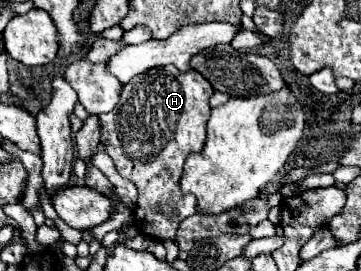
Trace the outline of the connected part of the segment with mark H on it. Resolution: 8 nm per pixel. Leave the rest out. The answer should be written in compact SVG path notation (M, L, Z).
M163 66L163 68L151 68L139 76L135 76L131 82L125 84L125 90L121 94L119 104L99 116L101 124L101 142L105 144L105 152L111 156L115 162L117 172L131 180L137 186L139 200L137 200L137 214L141 220L145 220L145 226L139 226L145 236L155 238L155 240L173 240L175 242L175 232L179 224L191 216L197 214L197 199L193 194L183 194L181 192L181 170L189 154L201 152L205 138L207 138L207 120L209 120L209 98L213 94L211 84L195 72L179 72L175 66Z

